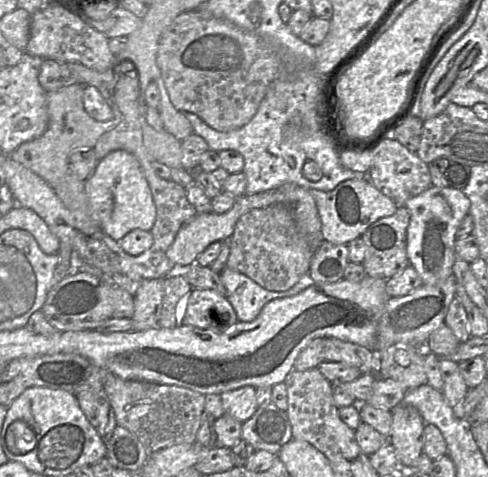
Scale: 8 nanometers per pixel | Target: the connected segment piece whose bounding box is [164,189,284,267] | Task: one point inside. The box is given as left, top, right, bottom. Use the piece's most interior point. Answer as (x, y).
(203, 229)

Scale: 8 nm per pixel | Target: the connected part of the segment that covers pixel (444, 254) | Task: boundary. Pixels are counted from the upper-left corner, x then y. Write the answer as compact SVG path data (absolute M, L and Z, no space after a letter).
M432 185L404 203L404 207L410 212L407 256L410 265L417 271L424 284L442 282L453 275L453 265L457 259L456 232L464 217L469 214L470 206L470 200L461 190Z

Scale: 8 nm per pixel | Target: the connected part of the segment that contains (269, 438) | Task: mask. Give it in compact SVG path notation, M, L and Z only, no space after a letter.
M273 403L259 406L255 413L242 424L241 439L252 445L255 451L265 450L277 454L292 438L292 428L286 411L279 409Z

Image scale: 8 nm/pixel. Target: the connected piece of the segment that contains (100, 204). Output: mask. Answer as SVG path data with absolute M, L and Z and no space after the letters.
M117 150L98 160L92 175L84 182L85 192L93 217L102 232L119 241L132 230L150 231L155 222L156 207L148 182L137 158Z

